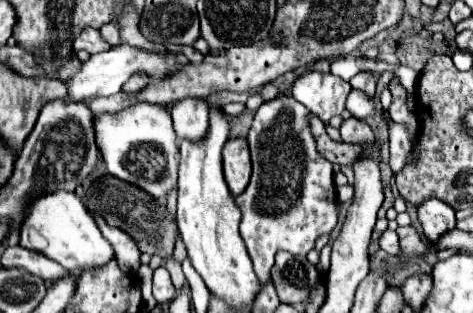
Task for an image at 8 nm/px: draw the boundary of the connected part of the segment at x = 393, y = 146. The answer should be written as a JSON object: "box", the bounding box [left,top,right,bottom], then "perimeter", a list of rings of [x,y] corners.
{"box":[390,123,412,173],"perimeter":[[[392,123],[390,125],[390,167],[394,173],[398,173],[404,167],[406,155],[412,151],[410,135],[406,133],[404,125]]]}

